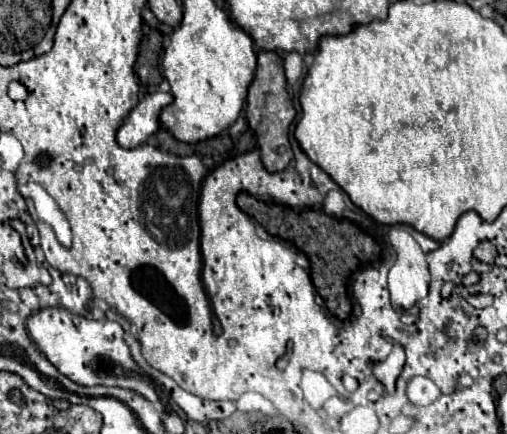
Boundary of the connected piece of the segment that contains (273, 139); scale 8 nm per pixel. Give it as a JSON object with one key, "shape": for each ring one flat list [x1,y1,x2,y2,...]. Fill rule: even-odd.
{"shape":[[257,52,257,70,255,78,249,86,247,96,247,122,257,136,257,144,261,150,261,160,267,172,281,172,289,166,293,152,289,144,289,126,295,118,295,108,287,92,287,80,283,72,283,60,277,52]]}

